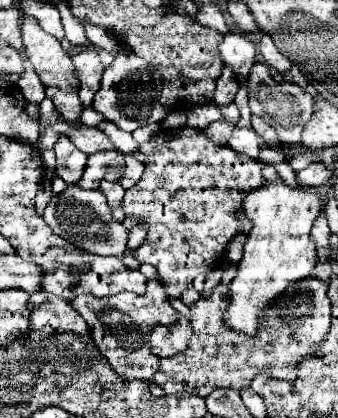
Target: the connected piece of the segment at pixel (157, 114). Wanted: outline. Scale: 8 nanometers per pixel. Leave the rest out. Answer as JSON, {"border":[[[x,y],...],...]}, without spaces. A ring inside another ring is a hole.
{"border":[[[119,52],[113,64],[105,68],[105,74],[101,78],[101,88],[95,92],[95,98],[93,98],[93,110],[103,114],[105,120],[115,122],[121,130],[127,130],[127,132],[133,132],[151,122],[159,122],[167,112],[157,102],[161,92],[161,82],[163,80],[159,72],[155,72],[155,68],[149,62],[145,62],[143,58],[137,58],[135,54]]]}

